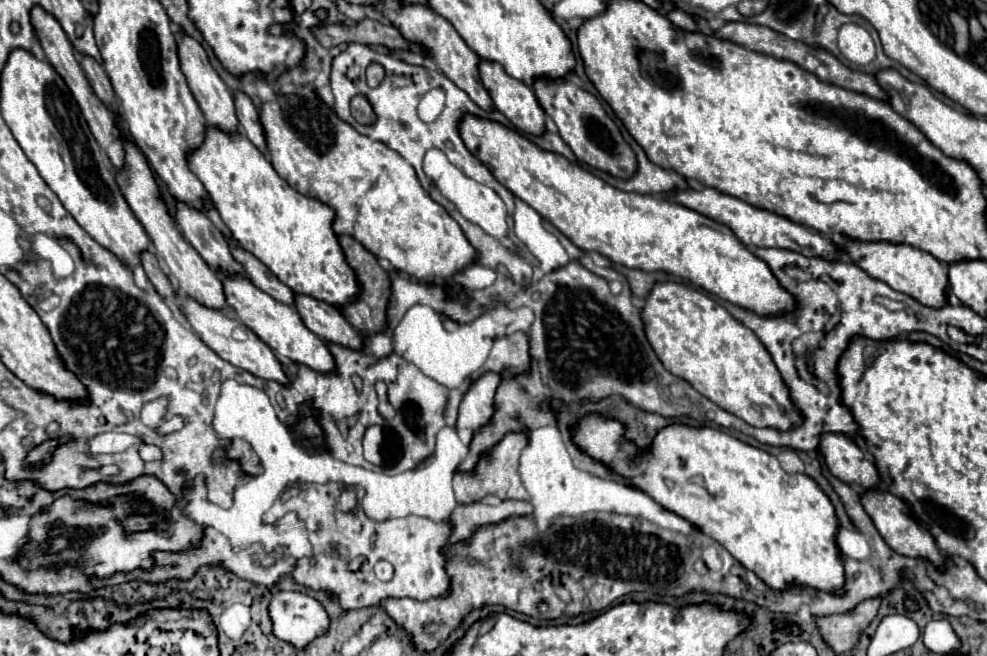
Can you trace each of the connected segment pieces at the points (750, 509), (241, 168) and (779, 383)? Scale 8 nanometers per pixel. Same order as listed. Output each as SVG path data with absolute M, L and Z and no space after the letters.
M605 415L581 417L571 429L571 439L581 453L625 477L631 487L647 493L661 507L681 515L705 535L719 541L739 563L761 577L769 587L781 591L791 583L797 583L817 591L843 593L845 573L835 543L839 523L831 501L811 477L803 473L785 473L779 461L767 451L751 447L713 427L689 427L681 423L659 429L651 445L647 449L639 449L635 443L625 439L625 425Z
M207 125L201 147L187 155L187 163L207 189L231 235L245 251L267 265L281 283L295 293L311 295L335 307L357 299L357 279L345 263L341 245L331 229L335 219L333 209L289 187L273 171L269 159L241 131L227 133Z
M675 281L657 283L649 291L649 299L645 299L641 319L645 319L645 337L653 351L657 351L663 367L691 383L693 389L721 409L741 417L753 427L787 431L801 423L799 413L791 405L789 389L763 343L707 293Z

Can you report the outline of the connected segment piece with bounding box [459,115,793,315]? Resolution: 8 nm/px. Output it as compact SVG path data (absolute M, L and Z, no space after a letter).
M463 115L459 131L465 147L501 185L507 185L513 195L551 221L579 249L597 251L613 263L631 269L677 275L757 315L779 315L793 309L793 297L729 227L673 199L621 191L563 155L539 149L527 137L497 121Z

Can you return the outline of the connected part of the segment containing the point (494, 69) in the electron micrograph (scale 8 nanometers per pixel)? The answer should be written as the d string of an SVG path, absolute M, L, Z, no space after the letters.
M479 61L479 75L489 91L495 109L499 109L517 129L541 135L545 131L545 111L541 109L531 87L505 73L499 63Z

